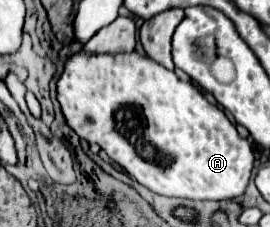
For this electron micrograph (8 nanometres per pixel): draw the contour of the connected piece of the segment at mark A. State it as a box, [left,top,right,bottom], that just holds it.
[58,52,254,200]

